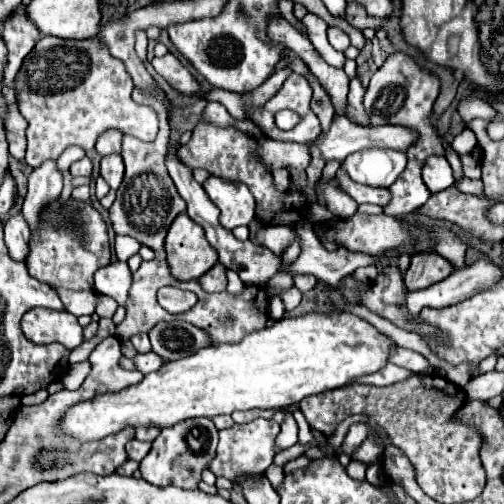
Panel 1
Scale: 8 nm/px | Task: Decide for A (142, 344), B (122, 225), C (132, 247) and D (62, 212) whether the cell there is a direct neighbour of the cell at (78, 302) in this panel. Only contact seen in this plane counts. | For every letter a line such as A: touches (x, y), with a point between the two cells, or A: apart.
A: apart
B: apart
C: apart
D: touches (75, 290)

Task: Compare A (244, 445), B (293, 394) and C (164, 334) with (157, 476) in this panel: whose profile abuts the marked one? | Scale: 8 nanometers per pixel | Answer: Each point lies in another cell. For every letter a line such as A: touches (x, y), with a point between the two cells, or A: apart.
A: touches (216, 450)
B: touches (184, 422)
C: apart

